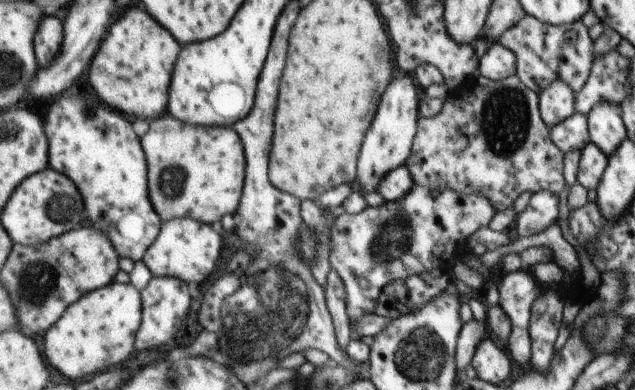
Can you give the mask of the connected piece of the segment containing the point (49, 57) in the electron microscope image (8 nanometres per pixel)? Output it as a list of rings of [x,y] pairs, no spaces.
[[[45,16],[40,30],[35,36],[35,56],[40,56],[40,66],[44,68],[57,58],[62,46],[62,22],[60,18]]]

